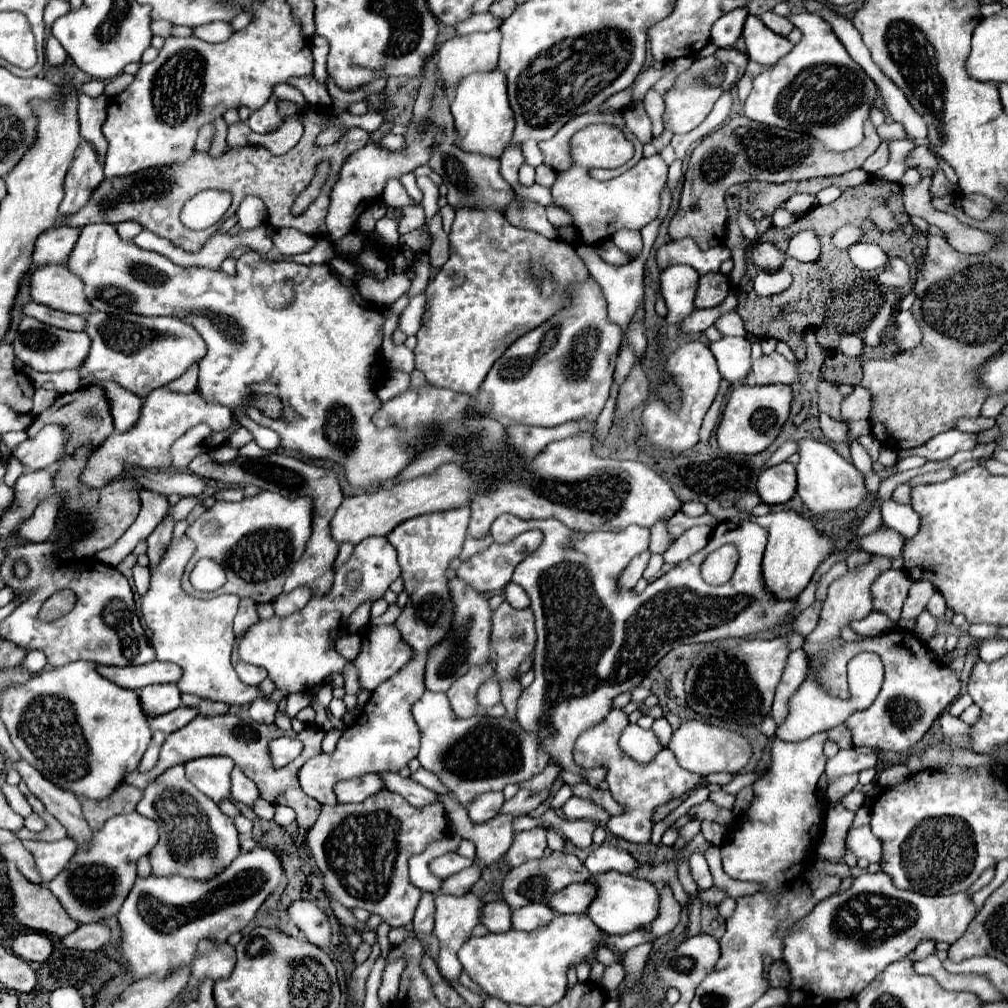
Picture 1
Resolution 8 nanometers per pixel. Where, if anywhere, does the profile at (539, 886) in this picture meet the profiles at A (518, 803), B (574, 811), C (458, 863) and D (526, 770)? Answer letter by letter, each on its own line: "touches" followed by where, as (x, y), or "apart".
A: apart
B: apart
C: apart
D: apart

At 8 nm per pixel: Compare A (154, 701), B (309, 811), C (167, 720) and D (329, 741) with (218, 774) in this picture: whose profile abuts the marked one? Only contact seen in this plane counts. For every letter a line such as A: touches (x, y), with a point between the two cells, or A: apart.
A: apart
B: touches (212, 755)
C: apart
D: apart

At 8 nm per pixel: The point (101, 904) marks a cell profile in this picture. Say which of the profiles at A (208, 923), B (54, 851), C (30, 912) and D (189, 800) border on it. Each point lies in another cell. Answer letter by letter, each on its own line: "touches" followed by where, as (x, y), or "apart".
A: touches (126, 896)
B: touches (66, 866)
C: touches (61, 905)
D: touches (157, 826)

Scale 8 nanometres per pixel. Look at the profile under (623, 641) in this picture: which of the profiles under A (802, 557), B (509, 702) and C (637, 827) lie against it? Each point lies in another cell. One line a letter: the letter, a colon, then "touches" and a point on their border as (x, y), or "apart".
A: touches (762, 556)
B: touches (516, 703)
C: touches (575, 743)

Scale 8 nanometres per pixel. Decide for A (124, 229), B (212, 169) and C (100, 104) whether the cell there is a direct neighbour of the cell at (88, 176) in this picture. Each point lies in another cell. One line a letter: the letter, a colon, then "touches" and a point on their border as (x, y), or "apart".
A: apart
B: touches (86, 204)
C: touches (93, 149)

